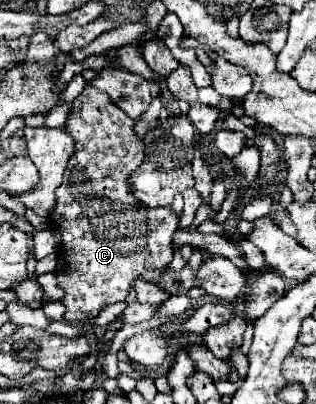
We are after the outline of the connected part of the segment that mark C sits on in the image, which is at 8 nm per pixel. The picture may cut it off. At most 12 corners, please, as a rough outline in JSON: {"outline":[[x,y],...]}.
{"outline":[[86,84],[50,230],[64,320],[173,259],[179,217],[130,192],[142,138]]}

